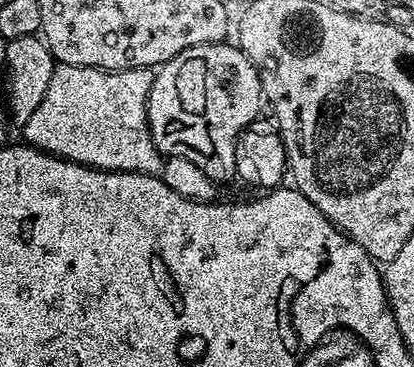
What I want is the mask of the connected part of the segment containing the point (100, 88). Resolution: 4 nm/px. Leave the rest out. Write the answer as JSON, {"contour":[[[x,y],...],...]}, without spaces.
{"contour":[[[59,64],[49,78],[49,90],[33,118],[21,125],[22,139],[62,160],[103,168],[107,172],[136,172],[159,176],[163,155],[151,137],[147,121],[147,99],[155,81],[150,68],[127,68],[124,72],[104,72],[102,68],[82,68]]]}

